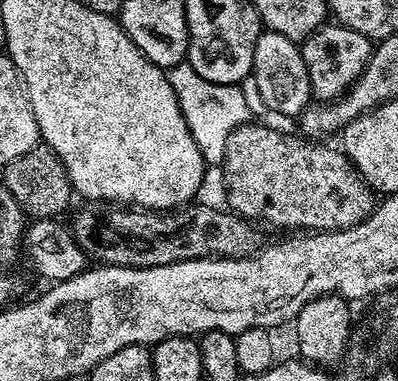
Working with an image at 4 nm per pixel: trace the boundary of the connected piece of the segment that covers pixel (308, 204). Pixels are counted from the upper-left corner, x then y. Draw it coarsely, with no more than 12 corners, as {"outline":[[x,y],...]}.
{"outline":[[237,127],[226,208],[287,231],[361,223],[377,197],[347,154]]}

